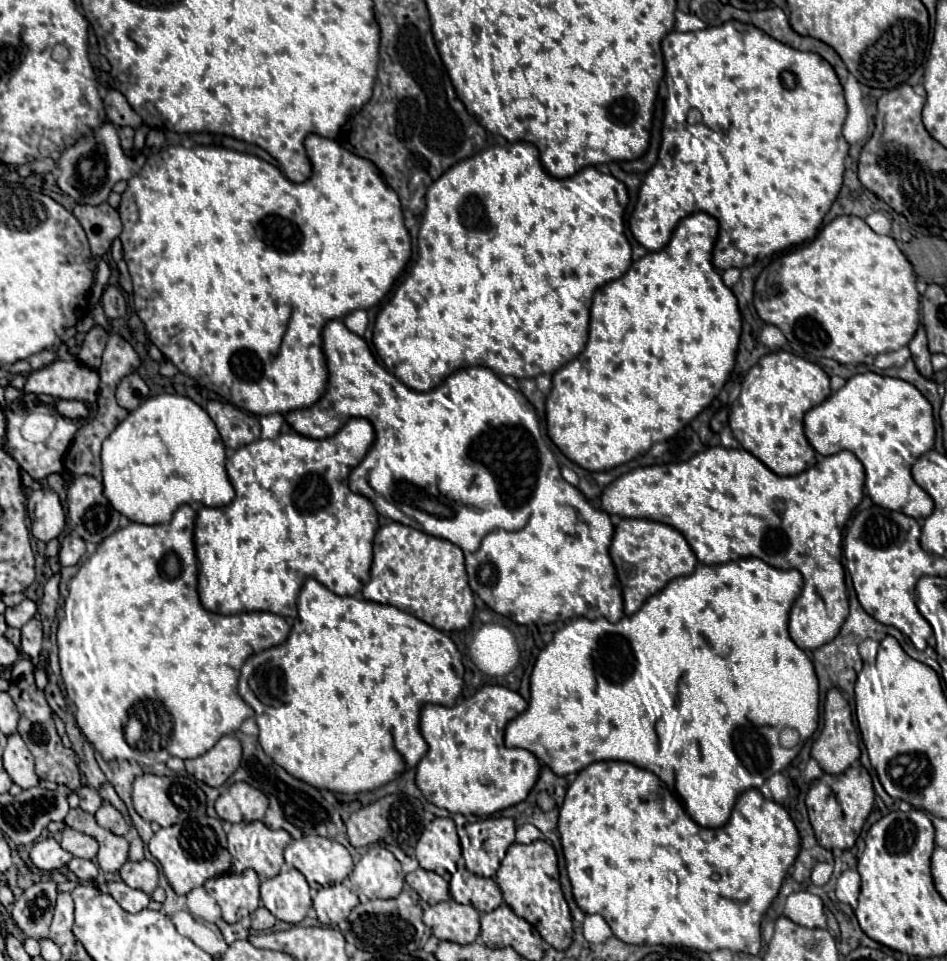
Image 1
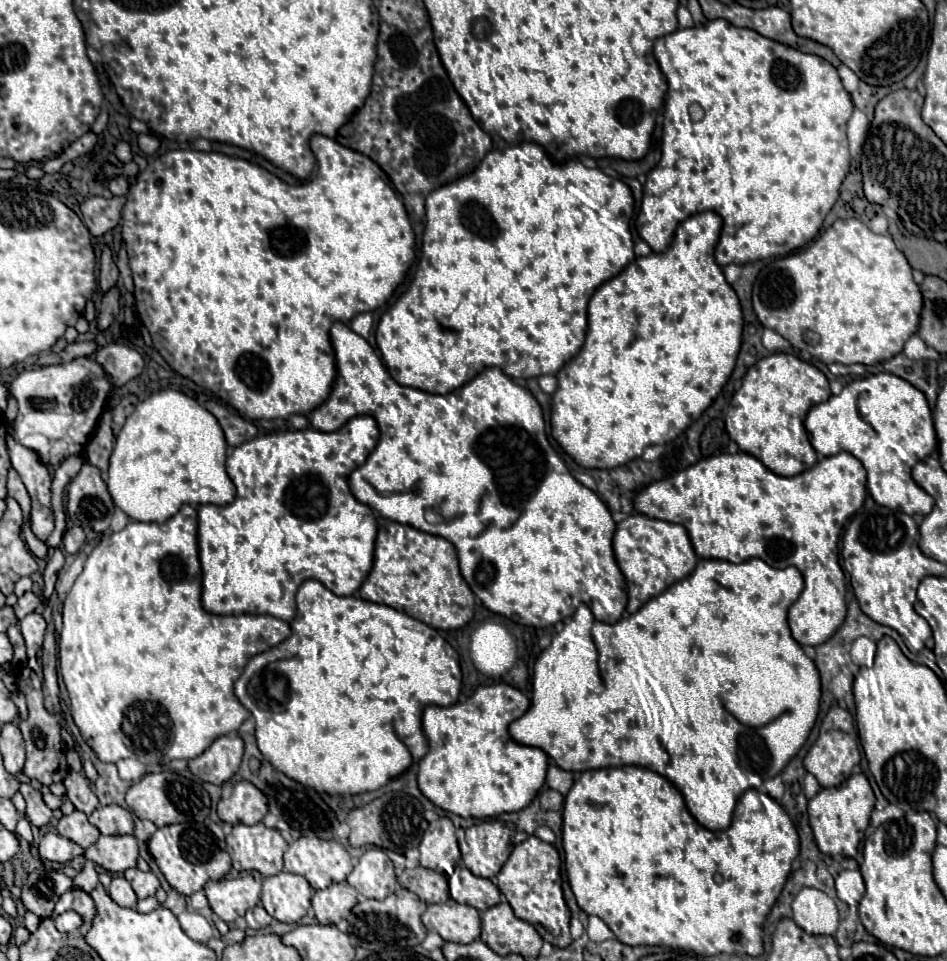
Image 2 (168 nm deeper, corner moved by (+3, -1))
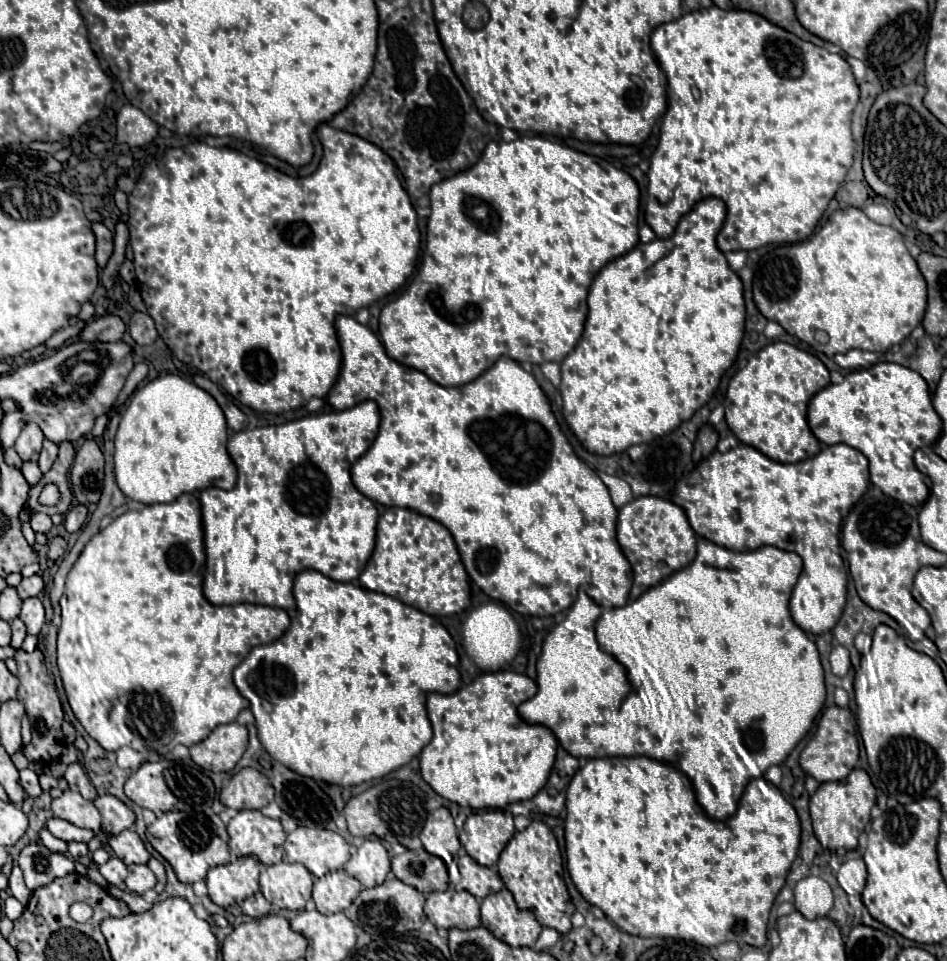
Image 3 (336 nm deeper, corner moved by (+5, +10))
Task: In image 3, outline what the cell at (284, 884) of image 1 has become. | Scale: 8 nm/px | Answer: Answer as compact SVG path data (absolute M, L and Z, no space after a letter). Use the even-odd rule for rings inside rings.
M280 861L262 869L260 889L272 905L300 911L312 897L312 875L300 863Z

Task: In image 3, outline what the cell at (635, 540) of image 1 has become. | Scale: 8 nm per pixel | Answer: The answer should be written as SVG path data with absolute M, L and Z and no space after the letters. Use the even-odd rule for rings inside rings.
M638 497L618 511L618 543L632 565L634 585L630 599L640 597L646 589L658 585L674 571L686 567L696 557L696 533L692 531L682 507L660 497Z

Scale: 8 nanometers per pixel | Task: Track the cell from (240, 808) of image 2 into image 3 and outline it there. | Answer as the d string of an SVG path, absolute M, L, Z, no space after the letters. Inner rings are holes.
M240 769L220 791L220 801L236 811L262 809L274 799L274 789L256 769Z

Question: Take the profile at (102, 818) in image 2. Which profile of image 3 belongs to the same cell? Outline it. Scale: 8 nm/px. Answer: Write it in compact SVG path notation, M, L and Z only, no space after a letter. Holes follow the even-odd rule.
M114 795L96 797L94 805L98 807L98 811L102 815L102 829L112 835L120 833L122 829L132 827L136 821L134 813L120 799L114 799Z

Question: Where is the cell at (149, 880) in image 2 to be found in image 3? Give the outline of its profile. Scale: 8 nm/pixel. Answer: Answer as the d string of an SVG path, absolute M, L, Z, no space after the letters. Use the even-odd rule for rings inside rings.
M128 865L126 887L130 891L142 895L142 891L154 889L154 885L156 885L156 875L146 865Z

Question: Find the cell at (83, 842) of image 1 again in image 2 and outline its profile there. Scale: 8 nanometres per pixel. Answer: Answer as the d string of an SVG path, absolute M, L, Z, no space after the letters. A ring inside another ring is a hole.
M74 810L68 816L62 816L60 822L58 822L58 826L56 826L56 830L62 836L70 838L72 842L76 842L76 844L80 844L84 848L92 846L98 840L98 836L100 836L100 830L96 826L92 826L88 822L86 814L80 812L80 810Z

